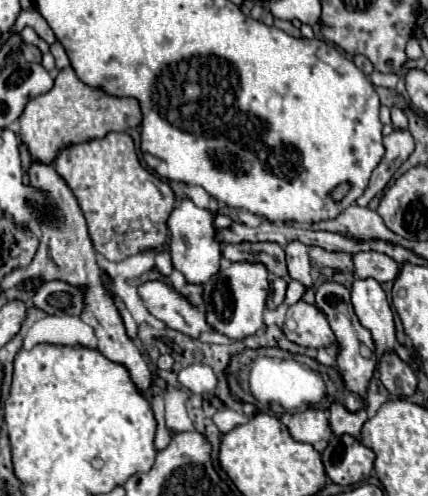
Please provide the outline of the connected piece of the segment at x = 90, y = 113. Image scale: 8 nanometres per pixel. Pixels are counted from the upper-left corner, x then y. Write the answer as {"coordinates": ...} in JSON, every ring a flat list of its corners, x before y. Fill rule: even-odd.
{"coordinates":[[72,68,58,72,54,88,38,98,32,98,20,116,20,140,28,148,28,154,42,158,42,162,54,162,56,154,66,146,104,138,108,132,124,132,140,124,140,106,132,98,114,98,98,88,90,88,78,80]]}

